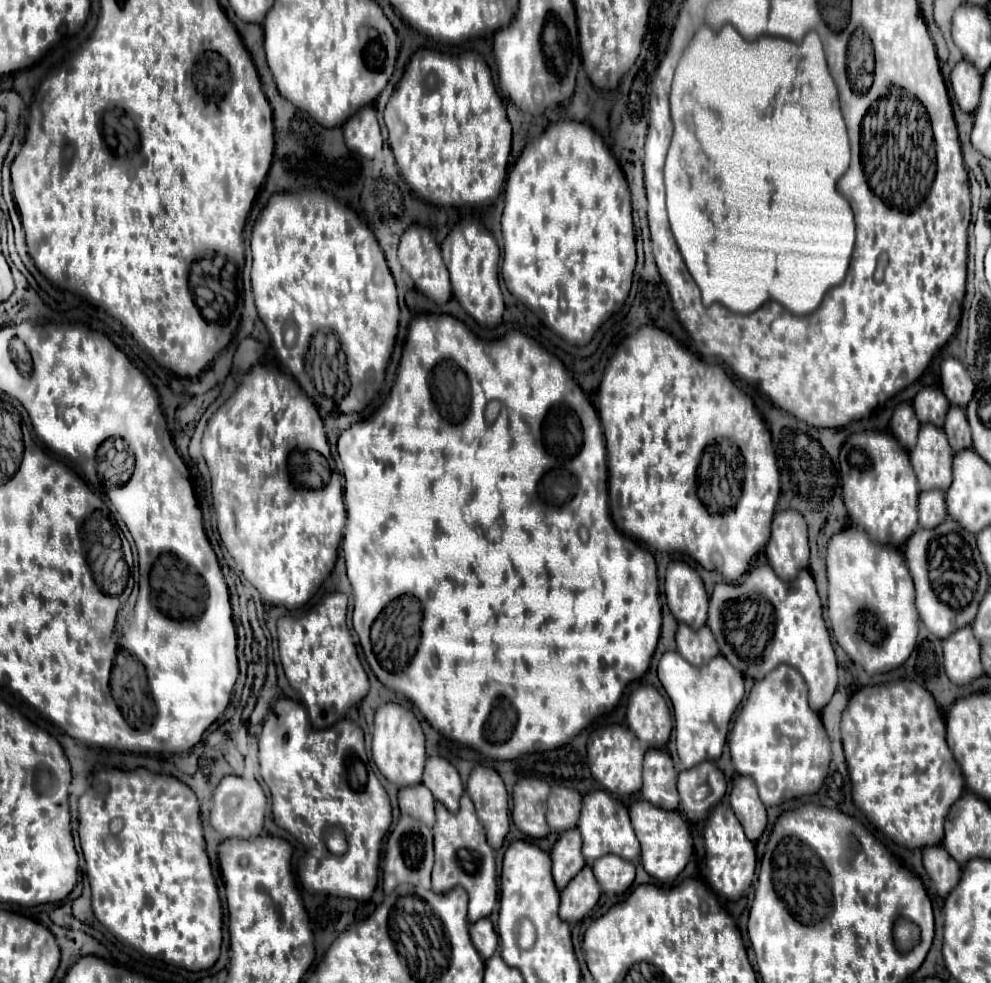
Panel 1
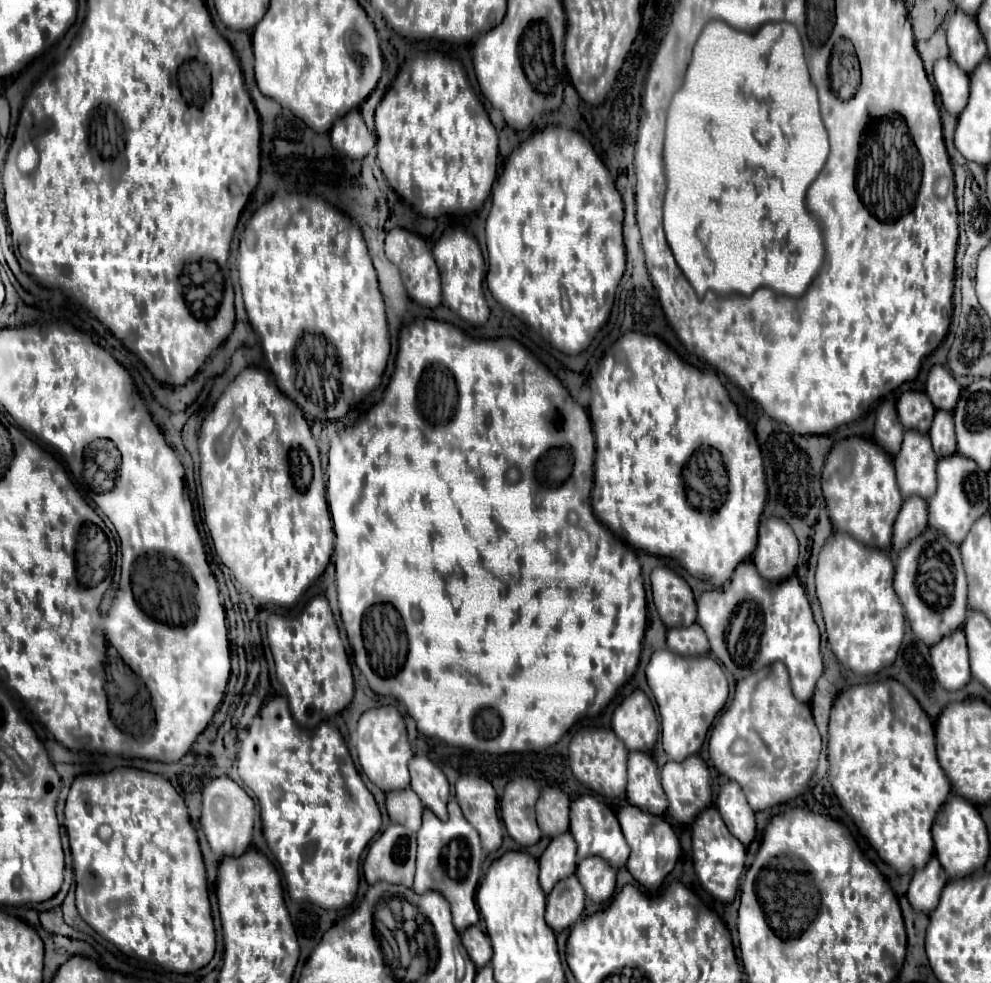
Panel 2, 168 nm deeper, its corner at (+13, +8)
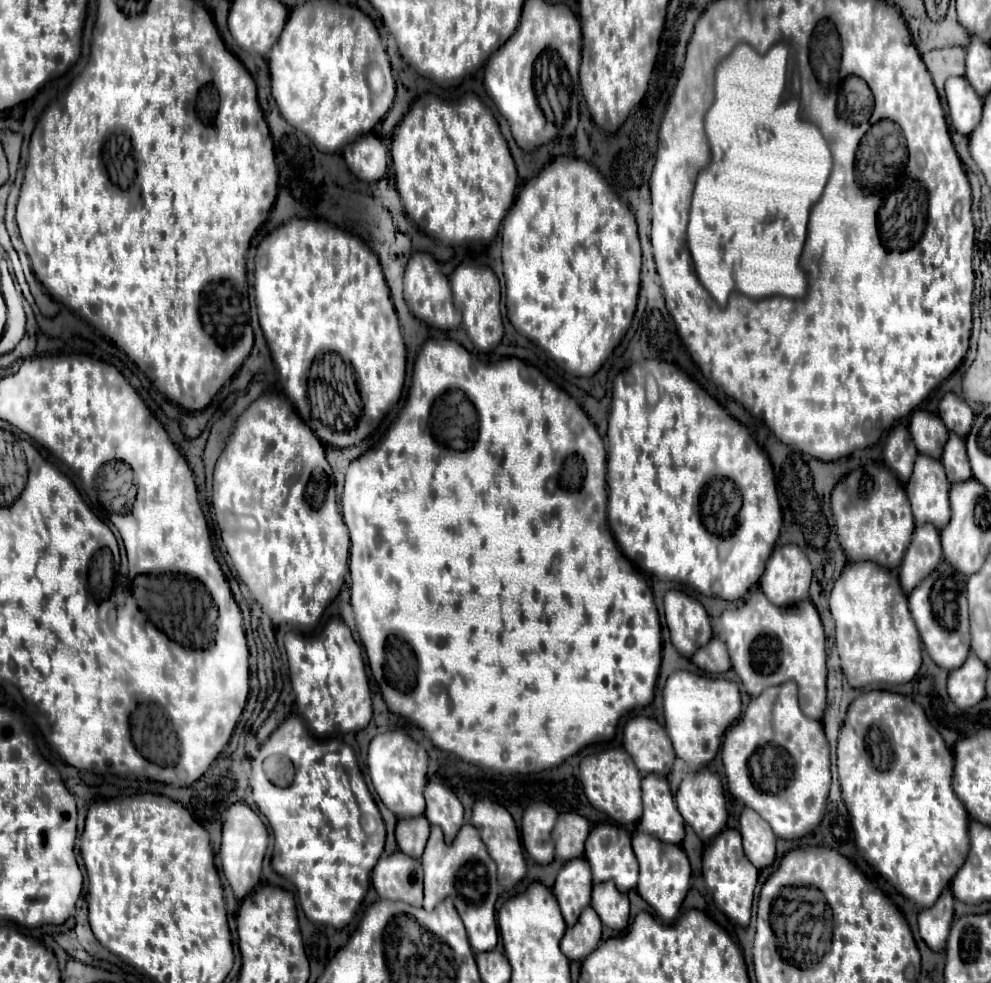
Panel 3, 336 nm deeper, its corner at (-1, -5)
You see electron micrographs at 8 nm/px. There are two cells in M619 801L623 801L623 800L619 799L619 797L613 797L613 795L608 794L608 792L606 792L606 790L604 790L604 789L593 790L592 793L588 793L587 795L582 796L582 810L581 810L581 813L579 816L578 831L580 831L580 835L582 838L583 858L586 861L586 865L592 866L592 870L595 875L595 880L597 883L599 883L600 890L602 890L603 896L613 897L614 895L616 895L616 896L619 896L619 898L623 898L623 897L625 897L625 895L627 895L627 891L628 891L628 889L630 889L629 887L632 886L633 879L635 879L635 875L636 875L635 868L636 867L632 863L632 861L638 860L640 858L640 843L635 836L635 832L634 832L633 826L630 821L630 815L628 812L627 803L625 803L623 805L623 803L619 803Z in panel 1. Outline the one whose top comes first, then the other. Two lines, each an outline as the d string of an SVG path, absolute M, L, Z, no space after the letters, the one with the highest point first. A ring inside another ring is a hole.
M593 790L592 793L582 796L582 810L579 816L578 831L582 838L582 854L586 861L586 865L592 866L593 862L605 855L619 855L620 859L625 861L634 861L640 858L640 843L635 836L633 826L630 821L630 815L627 803L619 803L623 801L619 797L613 797L606 790Z
M612 854L600 857L592 864L595 880L605 897L625 897L635 879L635 868L632 862Z

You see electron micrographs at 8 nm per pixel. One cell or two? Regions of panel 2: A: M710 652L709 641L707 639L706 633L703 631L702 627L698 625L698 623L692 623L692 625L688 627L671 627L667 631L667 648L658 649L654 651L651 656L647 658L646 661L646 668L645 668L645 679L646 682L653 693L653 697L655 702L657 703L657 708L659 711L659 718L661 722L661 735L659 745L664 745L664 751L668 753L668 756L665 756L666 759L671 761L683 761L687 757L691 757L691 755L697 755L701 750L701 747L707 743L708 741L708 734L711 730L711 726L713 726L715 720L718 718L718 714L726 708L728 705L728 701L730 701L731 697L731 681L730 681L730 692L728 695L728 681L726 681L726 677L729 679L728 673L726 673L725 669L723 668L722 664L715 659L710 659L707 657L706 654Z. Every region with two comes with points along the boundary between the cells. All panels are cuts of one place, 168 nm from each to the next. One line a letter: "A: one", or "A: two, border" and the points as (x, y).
A: two, border (667, 647), (669, 650), (684, 656), (705, 654)

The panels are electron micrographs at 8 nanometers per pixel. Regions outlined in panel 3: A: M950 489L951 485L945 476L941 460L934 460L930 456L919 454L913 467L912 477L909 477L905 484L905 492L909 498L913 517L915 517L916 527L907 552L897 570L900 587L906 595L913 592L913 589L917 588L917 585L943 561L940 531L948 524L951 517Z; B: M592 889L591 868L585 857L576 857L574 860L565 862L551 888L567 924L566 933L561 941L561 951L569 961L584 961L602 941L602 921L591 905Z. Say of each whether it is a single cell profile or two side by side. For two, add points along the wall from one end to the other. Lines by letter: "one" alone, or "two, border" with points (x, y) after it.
A: two, border (916, 526), (923, 523), (931, 523), (939, 531)
B: two, border (590, 905), (579, 914), (579, 918), (574, 924), (567, 927)

